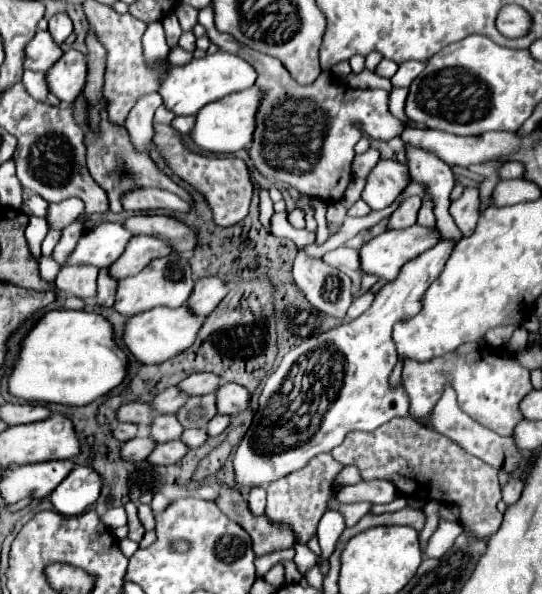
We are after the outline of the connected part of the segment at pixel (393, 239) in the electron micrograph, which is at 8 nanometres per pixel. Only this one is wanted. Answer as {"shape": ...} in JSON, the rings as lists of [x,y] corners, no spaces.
{"shape":[[[413,224],[405,230],[387,230],[375,238],[371,238],[369,242],[365,242],[359,248],[359,262],[361,262],[361,272],[363,274],[373,274],[379,280],[393,280],[401,268],[403,262],[419,256],[421,252],[425,252],[427,248],[431,248],[433,244],[439,242],[439,232],[437,230],[429,230],[423,228],[419,224]]]}

